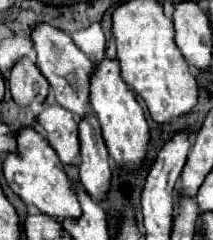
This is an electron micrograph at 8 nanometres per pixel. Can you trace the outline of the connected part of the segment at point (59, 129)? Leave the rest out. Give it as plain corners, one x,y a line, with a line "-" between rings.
43,103
43,113
39,115
39,125
47,133
49,145
57,151
63,165
79,165
79,131
77,121
71,111
61,105

